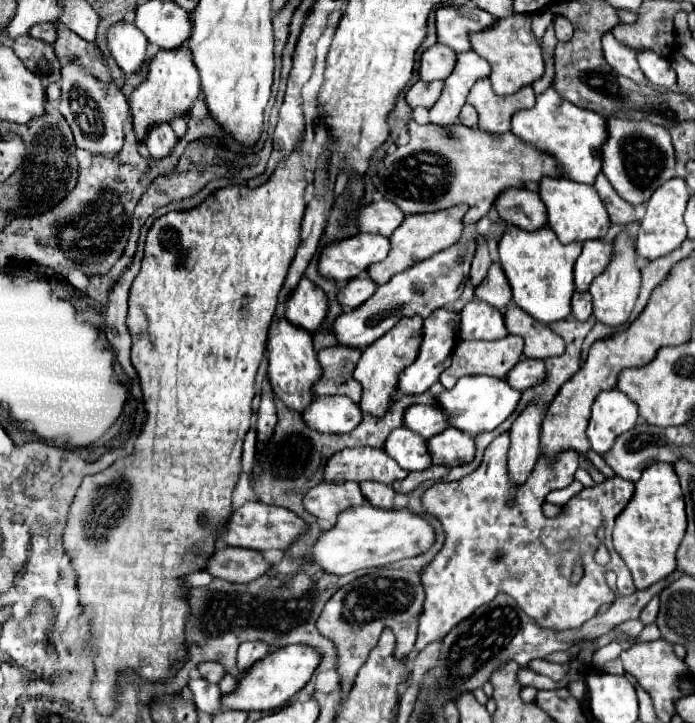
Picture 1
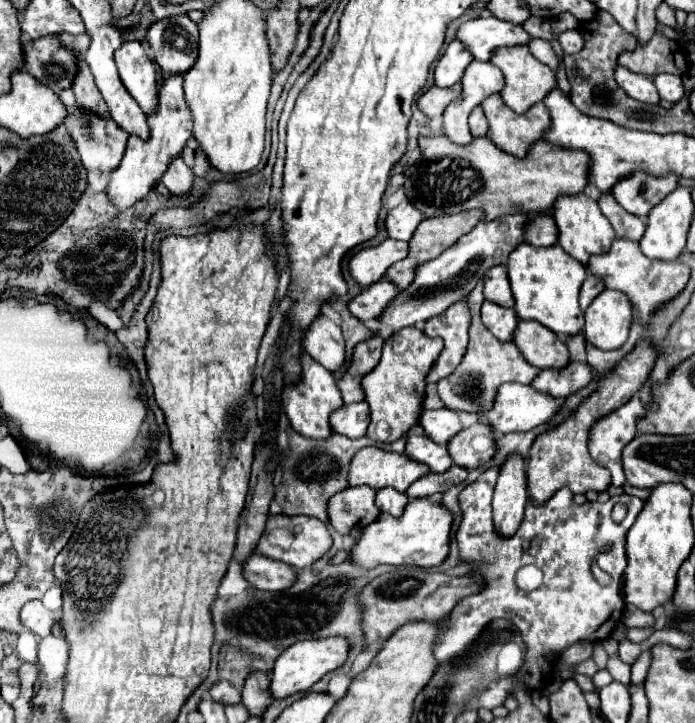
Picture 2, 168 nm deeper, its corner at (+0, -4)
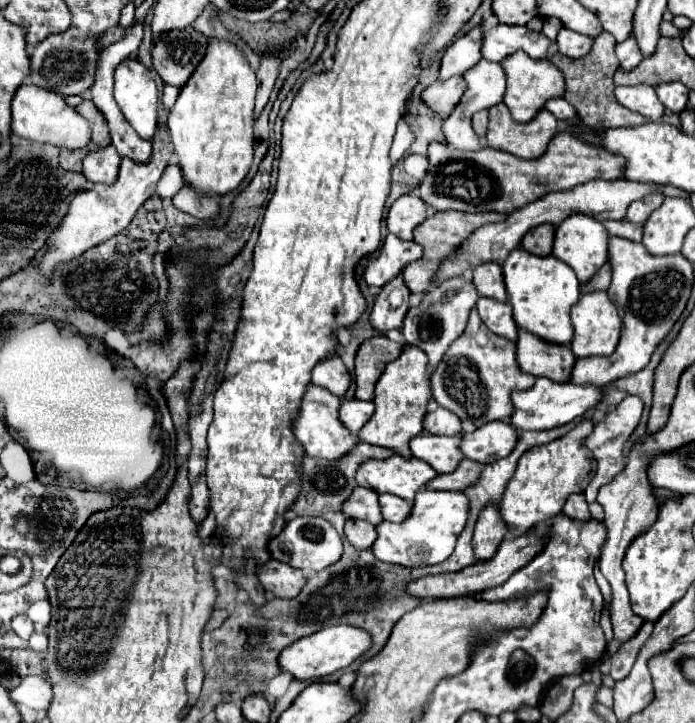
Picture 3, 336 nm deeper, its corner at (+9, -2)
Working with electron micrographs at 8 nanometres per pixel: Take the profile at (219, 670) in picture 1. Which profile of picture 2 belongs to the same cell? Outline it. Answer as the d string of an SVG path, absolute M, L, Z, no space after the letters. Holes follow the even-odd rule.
M228 682L214 684L210 688L210 696L212 696L214 702L224 704L224 706L228 706L228 704L240 704L240 690L232 688L232 684L228 684Z

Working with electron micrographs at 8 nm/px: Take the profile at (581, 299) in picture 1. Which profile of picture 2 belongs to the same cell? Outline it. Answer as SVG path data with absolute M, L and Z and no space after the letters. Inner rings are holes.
M586 276L582 290L580 290L580 306L582 310L586 310L590 306L590 302L604 290L604 282L598 276Z

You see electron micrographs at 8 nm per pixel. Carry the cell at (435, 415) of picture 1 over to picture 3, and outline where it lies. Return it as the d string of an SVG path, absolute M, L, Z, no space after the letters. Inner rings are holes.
M437 408L435 412L427 412L423 420L423 430L429 434L441 436L457 436L461 432L461 420L447 408Z

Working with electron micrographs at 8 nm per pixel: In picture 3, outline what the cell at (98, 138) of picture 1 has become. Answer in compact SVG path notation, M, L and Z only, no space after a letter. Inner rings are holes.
M109 144L105 148L89 152L83 158L81 164L83 164L83 174L87 176L89 182L107 182L107 184L111 184L117 178L119 162L121 162L119 152L115 150L113 144Z

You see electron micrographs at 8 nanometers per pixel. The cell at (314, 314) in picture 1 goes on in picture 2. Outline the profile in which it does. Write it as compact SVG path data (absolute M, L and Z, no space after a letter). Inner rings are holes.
M320 314L308 332L304 332L304 350L308 356L312 356L318 364L322 364L328 372L338 372L342 370L346 362L346 352L344 352L344 338L342 330L330 322L324 314Z

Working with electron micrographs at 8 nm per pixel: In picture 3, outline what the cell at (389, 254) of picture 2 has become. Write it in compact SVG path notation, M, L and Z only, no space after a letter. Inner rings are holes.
M387 234L381 252L375 258L369 258L365 272L363 272L363 280L369 286L377 286L381 288L383 284L387 284L391 278L401 274L401 268L407 262L413 262L417 258L421 258L423 250L419 244L415 242L407 242L401 240L393 234Z

